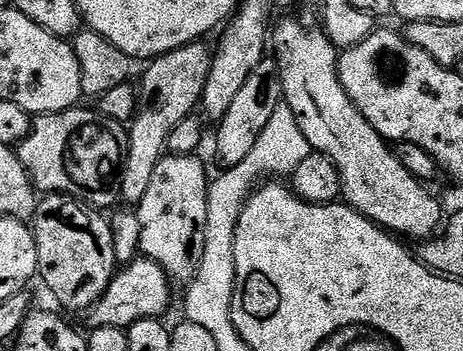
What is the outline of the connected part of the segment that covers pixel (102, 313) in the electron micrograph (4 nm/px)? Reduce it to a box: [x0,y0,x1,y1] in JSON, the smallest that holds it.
[87,256,173,331]

